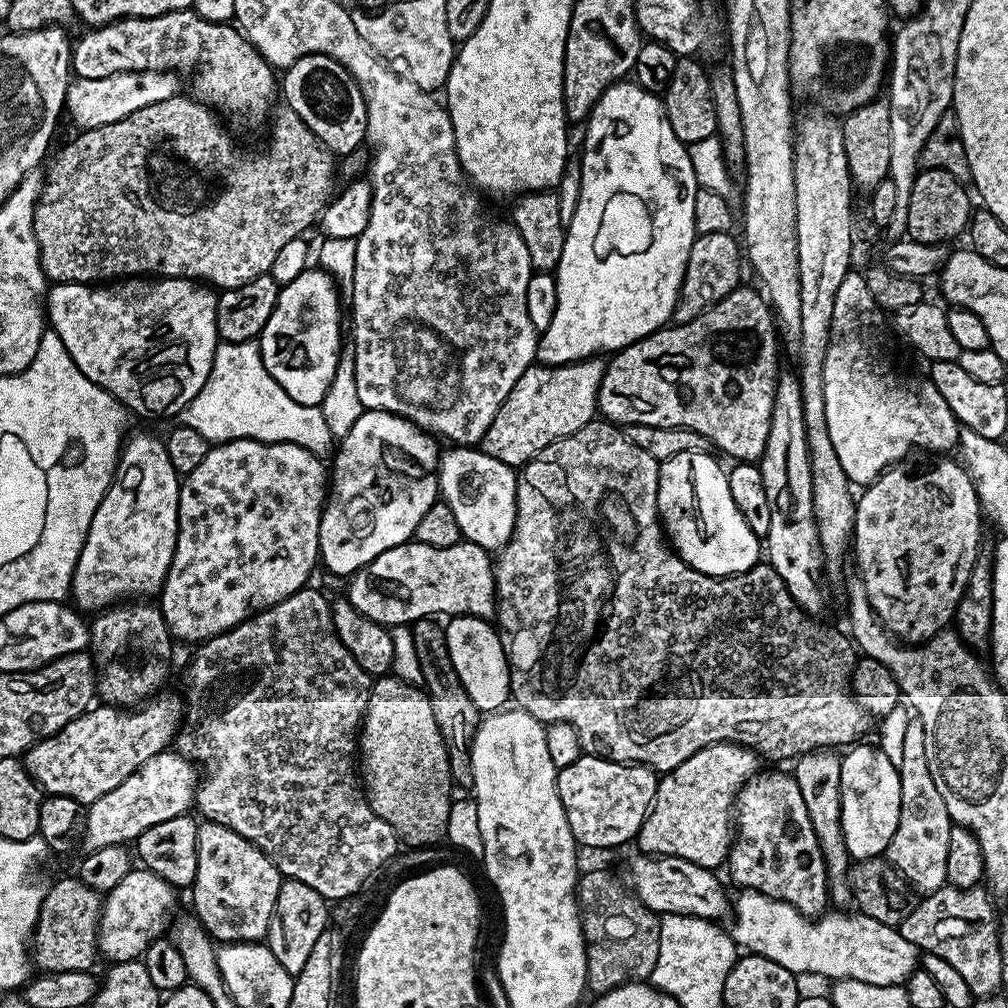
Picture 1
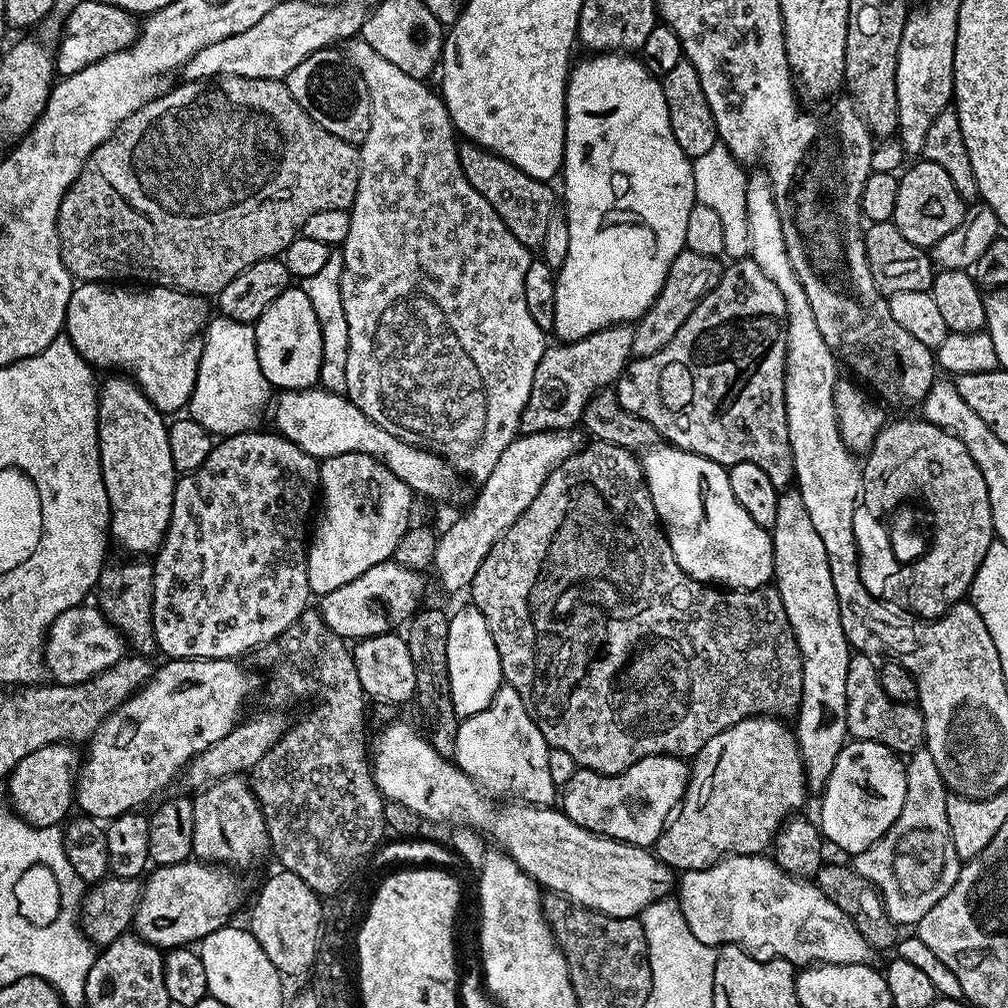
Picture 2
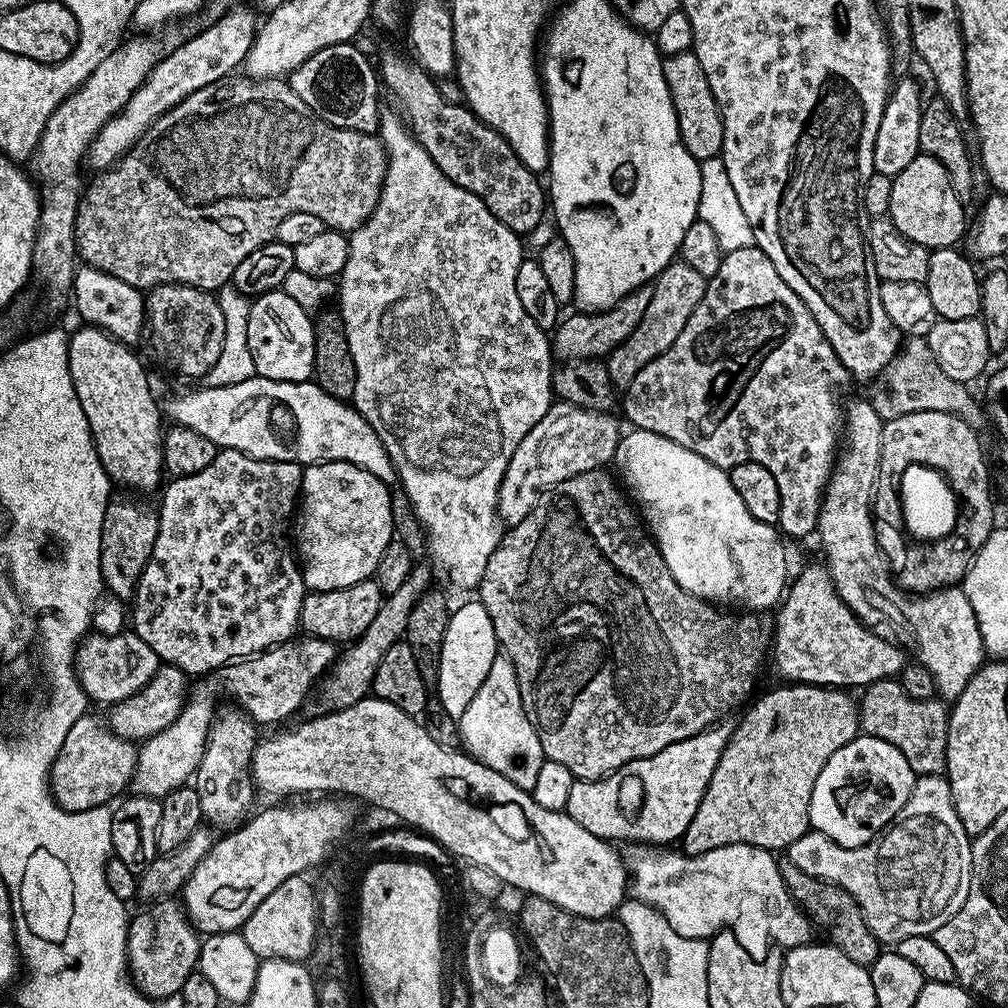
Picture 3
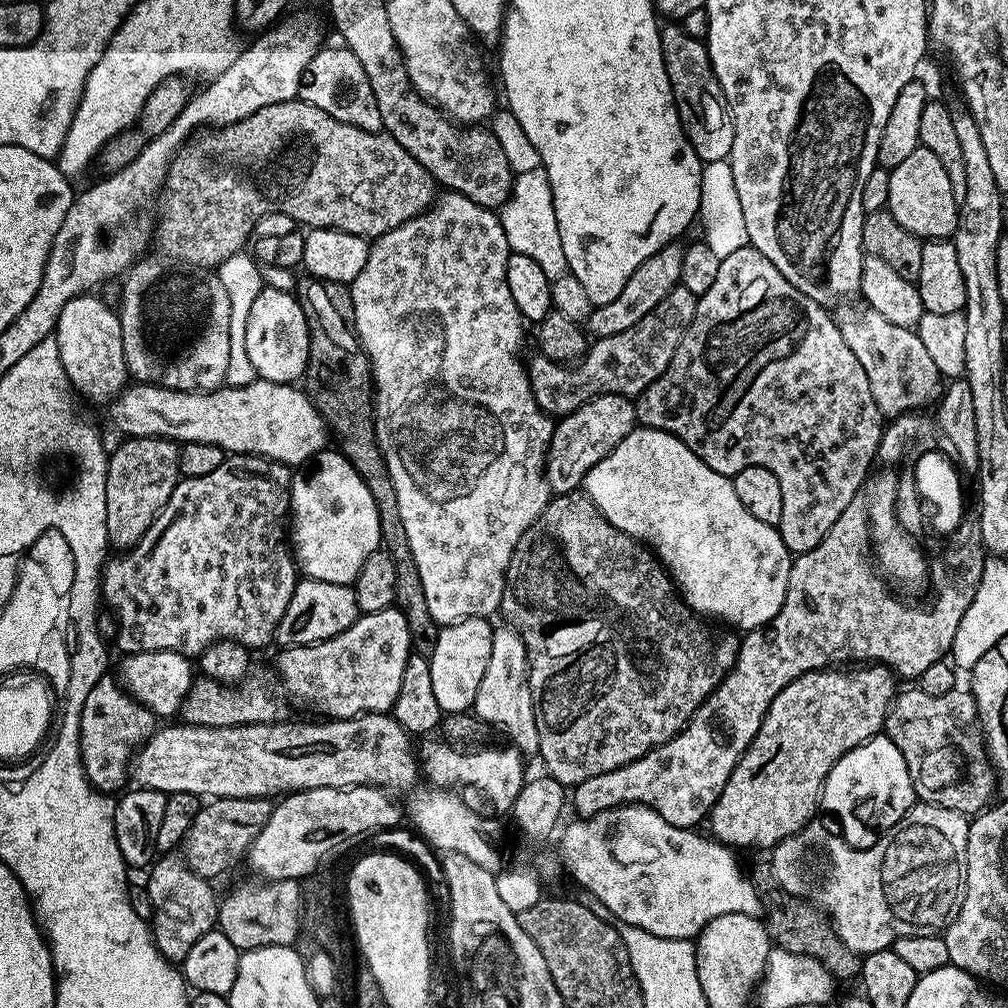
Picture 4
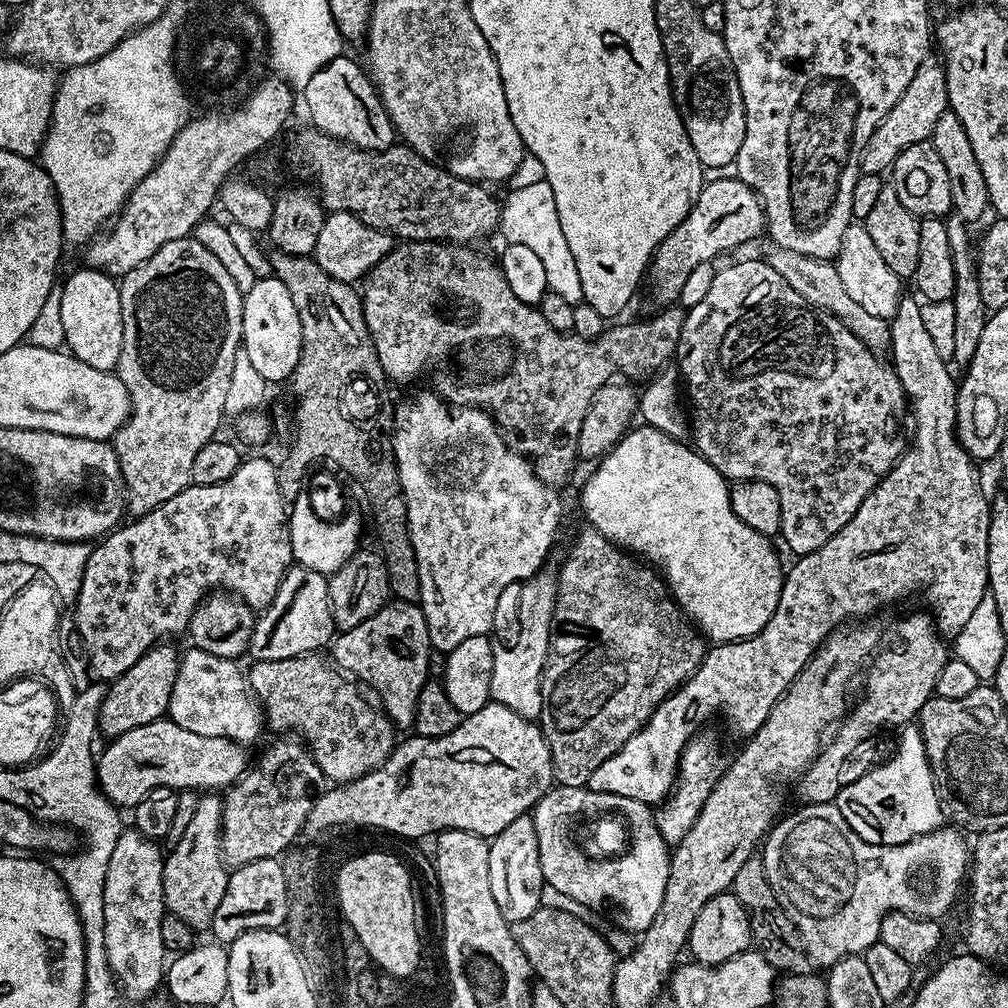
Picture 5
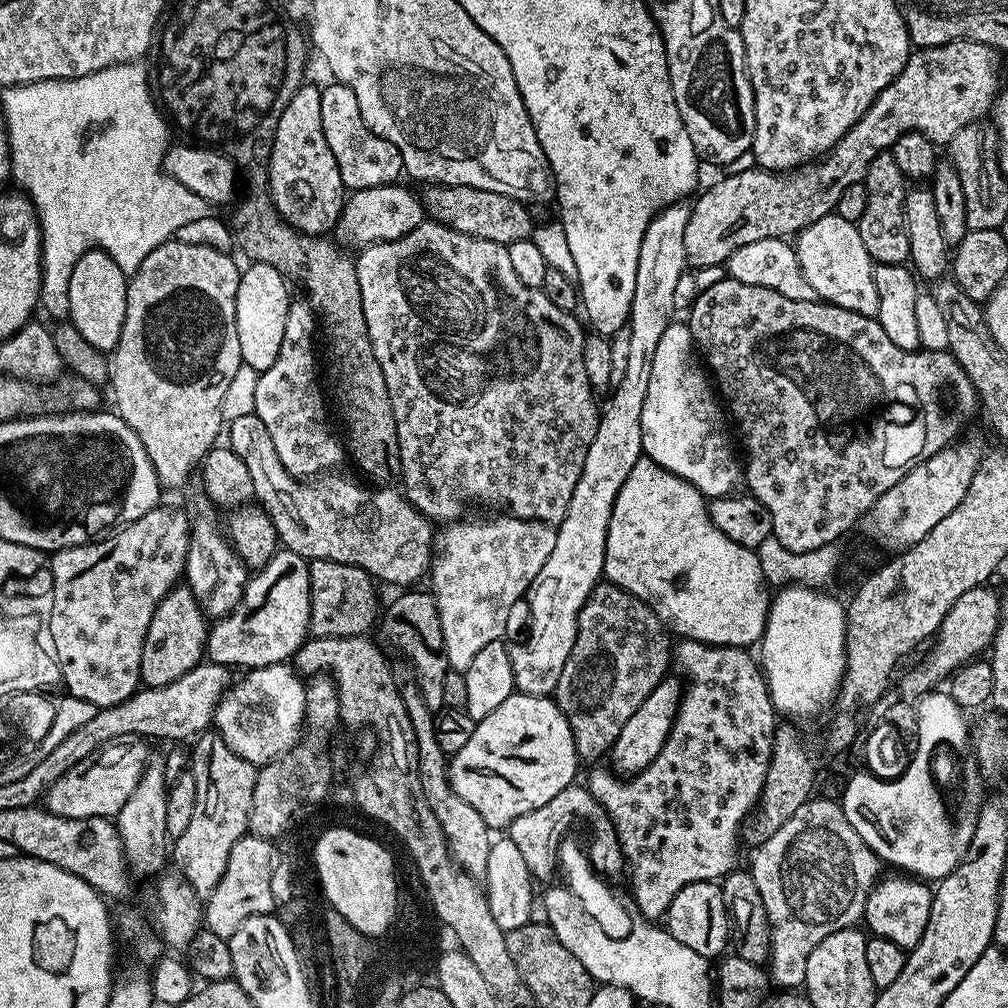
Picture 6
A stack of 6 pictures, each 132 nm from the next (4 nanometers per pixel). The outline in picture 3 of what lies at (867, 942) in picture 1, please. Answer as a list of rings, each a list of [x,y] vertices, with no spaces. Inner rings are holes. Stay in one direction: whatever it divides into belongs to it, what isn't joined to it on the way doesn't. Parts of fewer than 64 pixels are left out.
[[[731,844],[706,850],[706,854],[689,856],[683,850],[657,850],[652,846],[628,846],[623,849],[624,863],[630,873],[630,892],[635,899],[654,906],[682,934],[682,938],[708,940],[718,932],[732,932],[746,950],[746,954],[759,957],[760,928],[781,949],[797,948],[803,944],[813,943],[814,925],[798,907],[788,893],[786,882],[780,873],[777,857],[769,849],[750,846],[749,844]]]

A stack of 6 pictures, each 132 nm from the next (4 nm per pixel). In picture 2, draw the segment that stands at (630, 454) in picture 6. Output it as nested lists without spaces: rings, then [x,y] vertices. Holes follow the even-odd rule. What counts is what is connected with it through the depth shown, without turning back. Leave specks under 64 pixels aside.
[[[501,683],[494,694],[490,706],[473,716],[465,716],[460,720],[460,729],[456,735],[456,754],[454,762],[466,775],[475,780],[485,793],[496,798],[515,798],[526,804],[548,806],[557,799],[558,787],[550,778],[549,763],[547,762],[549,746],[546,738],[542,738],[542,730],[530,718],[522,698],[518,698],[518,690],[514,686]]]

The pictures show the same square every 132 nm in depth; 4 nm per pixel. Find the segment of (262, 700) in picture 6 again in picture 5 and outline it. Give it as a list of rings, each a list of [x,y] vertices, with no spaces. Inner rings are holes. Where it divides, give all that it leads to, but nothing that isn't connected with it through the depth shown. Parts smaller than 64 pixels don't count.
[[[189,647],[187,651],[181,655],[178,678],[174,678],[167,719],[193,734],[251,745],[251,740],[259,738],[260,727],[265,727],[266,717],[260,701],[248,687],[245,669],[240,669],[237,661],[218,658],[206,650]]]

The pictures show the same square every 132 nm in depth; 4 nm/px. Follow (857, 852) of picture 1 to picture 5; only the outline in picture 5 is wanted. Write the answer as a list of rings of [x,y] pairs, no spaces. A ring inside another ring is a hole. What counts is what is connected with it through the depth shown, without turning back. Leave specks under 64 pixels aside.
[[[905,726],[898,749],[900,754],[895,756],[895,759],[878,763],[877,768],[862,773],[857,780],[849,779],[834,801],[838,810],[842,810],[842,818],[846,818],[852,829],[871,844],[905,844],[915,836],[924,836],[927,832],[936,831],[942,824],[940,793],[936,779],[932,776],[932,767],[928,764],[928,755],[920,737],[919,727]]]

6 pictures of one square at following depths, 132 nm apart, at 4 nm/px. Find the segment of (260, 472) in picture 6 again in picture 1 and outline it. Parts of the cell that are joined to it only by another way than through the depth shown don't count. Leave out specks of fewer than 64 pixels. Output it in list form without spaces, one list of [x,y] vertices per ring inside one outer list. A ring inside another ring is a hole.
[[[718,232],[698,234],[691,244],[690,258],[686,262],[686,274],[682,278],[680,297],[672,311],[672,324],[685,324],[712,307],[741,285],[744,258],[741,243],[732,236],[733,233]]]

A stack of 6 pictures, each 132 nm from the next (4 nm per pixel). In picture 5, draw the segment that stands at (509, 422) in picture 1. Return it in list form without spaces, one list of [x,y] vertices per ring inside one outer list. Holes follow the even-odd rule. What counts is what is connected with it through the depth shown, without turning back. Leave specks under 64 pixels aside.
[[[735,178],[708,180],[698,194],[690,214],[668,235],[652,253],[646,273],[652,279],[652,296],[657,305],[672,306],[679,301],[682,285],[690,279],[697,266],[710,264],[716,257],[731,253],[731,248],[752,240],[765,231],[764,208],[750,186]]]

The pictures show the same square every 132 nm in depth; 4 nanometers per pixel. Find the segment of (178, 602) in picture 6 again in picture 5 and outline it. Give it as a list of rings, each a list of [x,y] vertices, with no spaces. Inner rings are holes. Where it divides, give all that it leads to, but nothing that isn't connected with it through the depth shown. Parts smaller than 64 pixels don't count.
[[[161,642],[152,648],[126,674],[117,676],[107,685],[104,701],[100,704],[100,713],[96,719],[101,737],[115,738],[134,730],[138,726],[146,726],[155,720],[167,717],[170,706],[170,694],[174,686],[174,678],[178,678],[181,649],[176,649],[172,642]]]

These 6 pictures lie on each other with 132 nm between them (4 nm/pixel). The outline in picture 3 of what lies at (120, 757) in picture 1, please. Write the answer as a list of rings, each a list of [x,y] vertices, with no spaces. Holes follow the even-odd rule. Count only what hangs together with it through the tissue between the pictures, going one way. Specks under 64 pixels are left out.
[[[304,634],[299,638],[285,640],[282,644],[275,644],[265,652],[233,662],[223,669],[222,675],[232,687],[232,696],[236,699],[233,701],[243,708],[257,725],[279,725],[284,722],[279,720],[284,720],[300,707],[300,710],[305,707],[318,681],[334,663],[332,648],[333,641]],[[193,687],[180,716],[170,722],[166,730],[148,737],[139,745],[136,754],[136,772],[130,785],[133,793],[163,798],[175,788],[183,788],[195,777],[196,767],[202,762],[204,747],[208,745],[208,732],[218,711],[218,703],[208,688]]]

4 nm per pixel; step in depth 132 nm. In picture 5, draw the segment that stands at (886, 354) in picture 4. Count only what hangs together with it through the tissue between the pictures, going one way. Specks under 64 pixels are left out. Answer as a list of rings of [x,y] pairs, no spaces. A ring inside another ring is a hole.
[[[785,248],[772,250],[772,253],[767,253],[766,259],[770,266],[774,266],[774,270],[778,270],[778,274],[782,274],[782,278],[786,278],[790,286],[794,286],[794,290],[798,290],[798,294],[802,294],[802,298],[806,298],[814,307],[825,309],[837,316],[870,351],[877,354],[889,351],[892,343],[888,329],[889,321],[874,318],[874,314],[862,310],[861,304],[854,302],[854,298],[846,294],[846,286],[842,286],[842,280],[838,278],[835,263],[794,254],[794,250]]]

